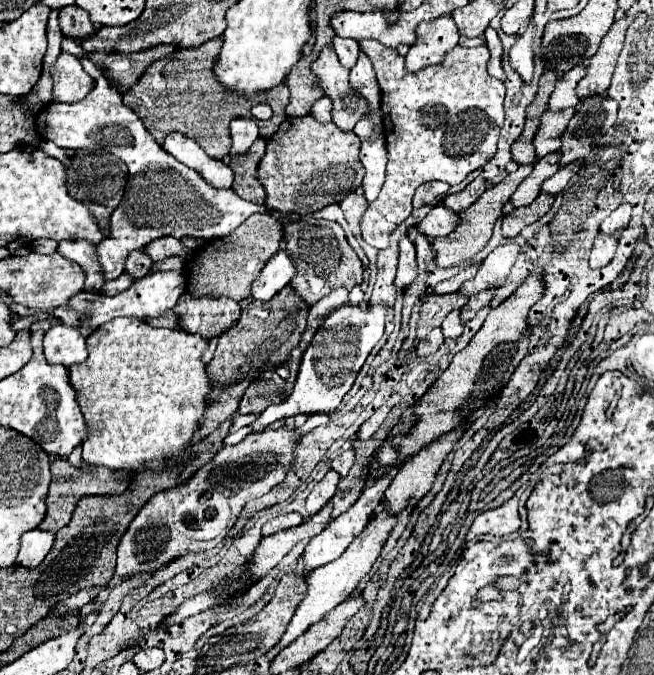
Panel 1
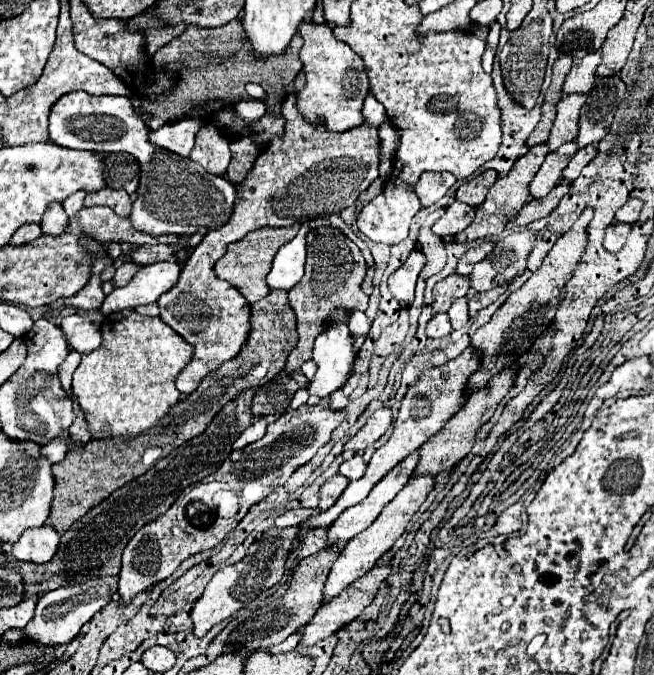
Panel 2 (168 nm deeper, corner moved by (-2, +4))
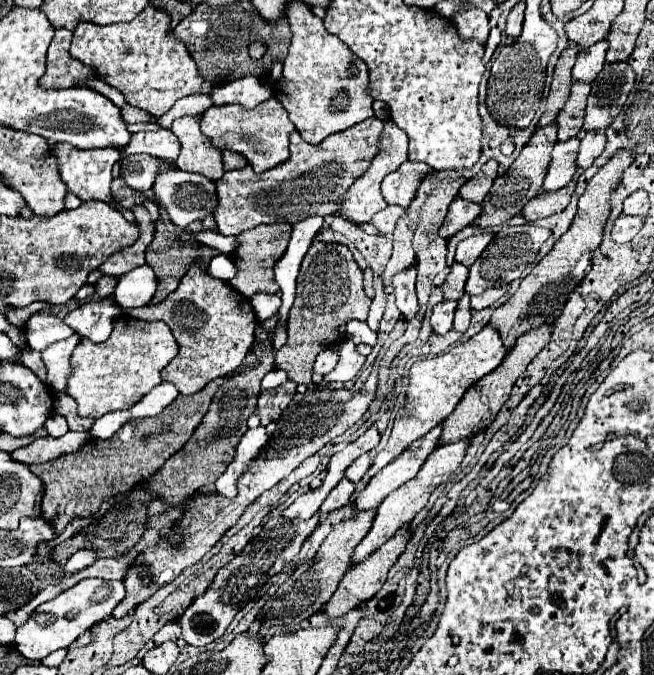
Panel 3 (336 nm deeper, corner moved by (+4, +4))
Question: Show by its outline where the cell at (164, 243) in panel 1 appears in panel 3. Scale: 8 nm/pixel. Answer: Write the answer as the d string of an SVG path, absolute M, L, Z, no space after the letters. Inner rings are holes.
M140 223L140 239L138 239L132 247L120 249L118 253L112 253L112 257L108 257L108 259L98 267L98 271L100 271L102 275L120 277L120 275L124 275L126 271L134 269L136 265L146 263L146 261L144 261L144 251L146 251L146 245L148 245L148 241L150 241L150 233L144 233L144 229L148 229L148 223Z

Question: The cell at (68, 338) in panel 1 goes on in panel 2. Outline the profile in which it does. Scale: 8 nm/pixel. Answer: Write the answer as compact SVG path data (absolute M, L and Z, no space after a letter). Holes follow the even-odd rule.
M68 315L62 319L60 325L64 339L68 343L68 349L78 351L78 353L90 353L102 343L100 327L92 325L88 319L82 319L78 315Z

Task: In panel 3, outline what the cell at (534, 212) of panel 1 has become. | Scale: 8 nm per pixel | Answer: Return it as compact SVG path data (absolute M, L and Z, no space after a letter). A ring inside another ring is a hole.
M576 181L568 183L564 189L558 189L558 191L552 191L552 193L540 193L538 197L534 197L526 207L524 207L524 217L526 221L536 221L536 219L542 219L542 217L550 217L554 213L560 213L568 207L570 203L570 197L576 189Z

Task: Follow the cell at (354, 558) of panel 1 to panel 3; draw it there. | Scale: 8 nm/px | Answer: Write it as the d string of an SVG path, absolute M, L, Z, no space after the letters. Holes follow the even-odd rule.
M470 437L466 439L460 439L460 441L454 441L454 443L444 443L440 445L432 455L430 459L426 459L426 465L422 465L422 469L418 471L418 475L414 479L410 479L408 483L404 483L402 487L394 489L378 507L378 513L376 513L376 519L374 519L374 525L372 529L368 531L368 535L360 541L360 545L354 549L354 555L352 555L352 565L358 565L360 561L364 561L374 549L378 549L380 545L384 545L404 523L410 523L418 511L422 511L430 499L430 495L434 493L434 489L442 483L448 481L448 477L460 467L464 455L466 455L466 449L470 445Z

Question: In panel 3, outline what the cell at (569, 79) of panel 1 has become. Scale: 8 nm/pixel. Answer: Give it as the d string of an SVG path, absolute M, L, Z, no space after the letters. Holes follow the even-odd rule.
M602 39L586 49L582 49L578 53L576 65L572 69L572 77L578 81L588 81L592 83L596 79L596 75L602 71L604 67L604 57L606 57L606 49L608 49L608 41Z

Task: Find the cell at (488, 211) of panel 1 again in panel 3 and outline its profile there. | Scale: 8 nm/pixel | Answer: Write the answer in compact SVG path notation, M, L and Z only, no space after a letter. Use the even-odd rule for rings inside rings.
M556 121L546 125L546 127L538 127L536 133L530 137L530 141L524 145L522 153L518 155L518 159L512 163L512 167L494 181L490 193L486 195L486 201L482 203L482 215L474 221L480 229L490 229L496 225L504 225L508 219L512 219L514 215L518 215L524 205L534 199L540 191L542 191L542 183L546 177L546 169L550 163L550 153L552 147L556 145Z

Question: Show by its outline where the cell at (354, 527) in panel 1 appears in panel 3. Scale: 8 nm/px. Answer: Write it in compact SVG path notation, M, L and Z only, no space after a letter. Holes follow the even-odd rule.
M442 423L436 425L430 433L416 439L406 449L406 453L400 453L390 465L386 465L382 471L378 471L370 479L370 483L360 491L360 495L356 497L354 511L364 511L364 509L378 507L390 491L398 489L406 481L410 481L420 471L420 467L424 465L428 455L438 447L442 429L444 429Z

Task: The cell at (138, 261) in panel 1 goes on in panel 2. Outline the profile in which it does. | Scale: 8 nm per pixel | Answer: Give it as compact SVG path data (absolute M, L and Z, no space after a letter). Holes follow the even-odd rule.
M126 261L120 269L116 269L116 275L114 275L114 285L116 287L124 287L130 283L130 279L136 275L136 271L140 271L142 265L136 265L134 261Z

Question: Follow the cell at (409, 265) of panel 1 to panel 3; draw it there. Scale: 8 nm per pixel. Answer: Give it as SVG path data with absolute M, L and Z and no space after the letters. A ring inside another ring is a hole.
M416 267L398 273L394 277L394 293L396 293L396 305L402 311L406 319L414 319L420 311L420 303L416 297Z

